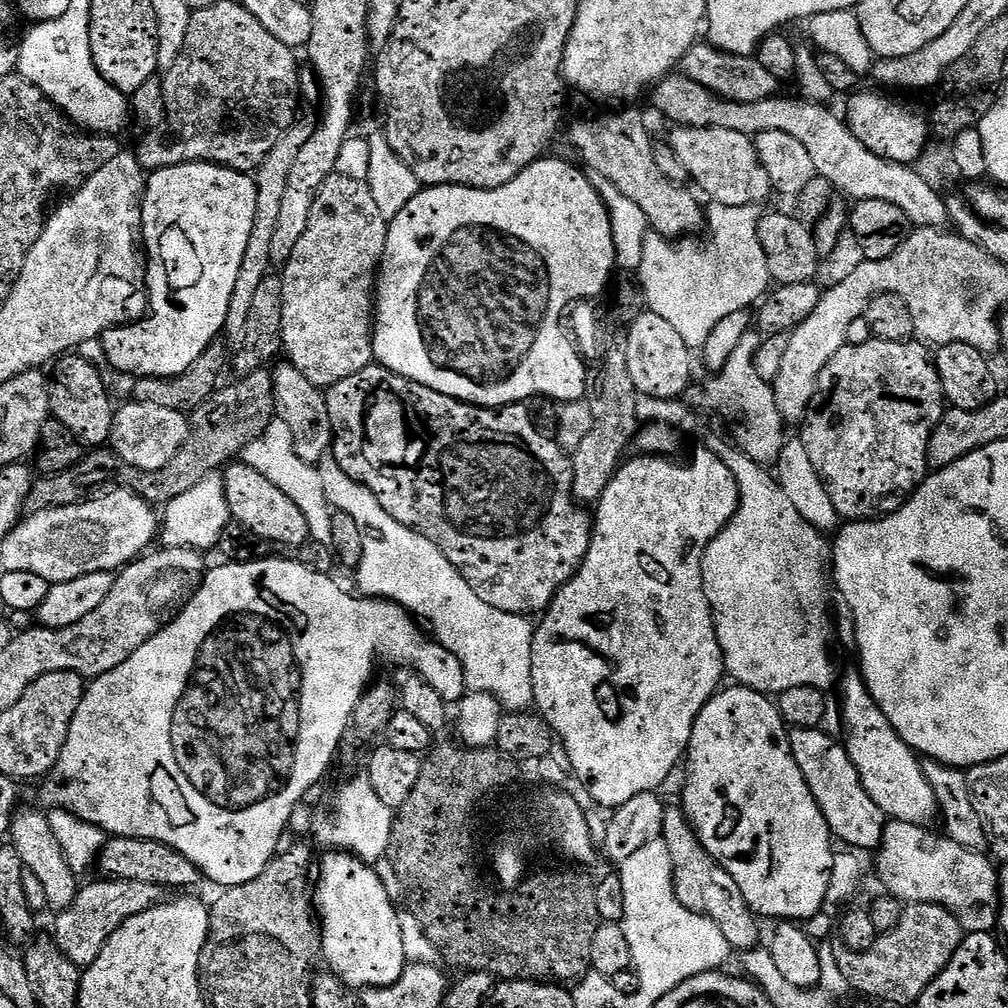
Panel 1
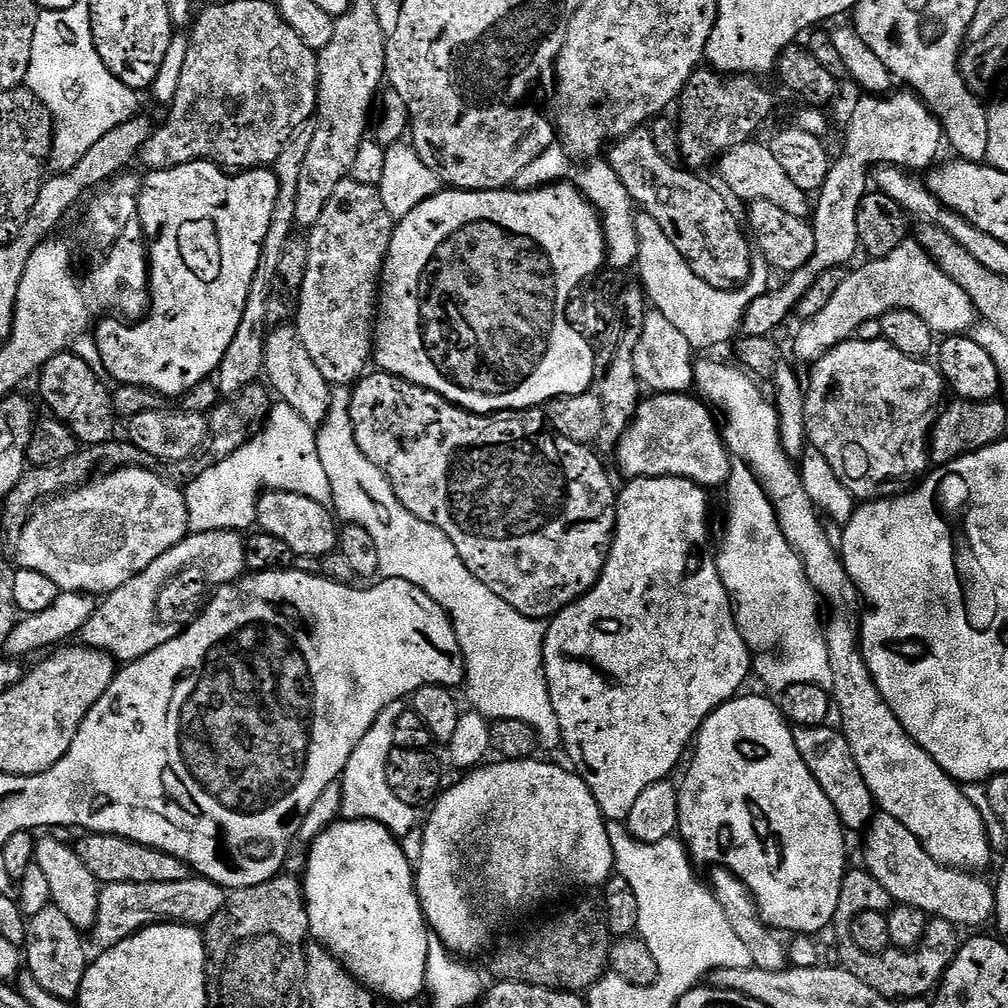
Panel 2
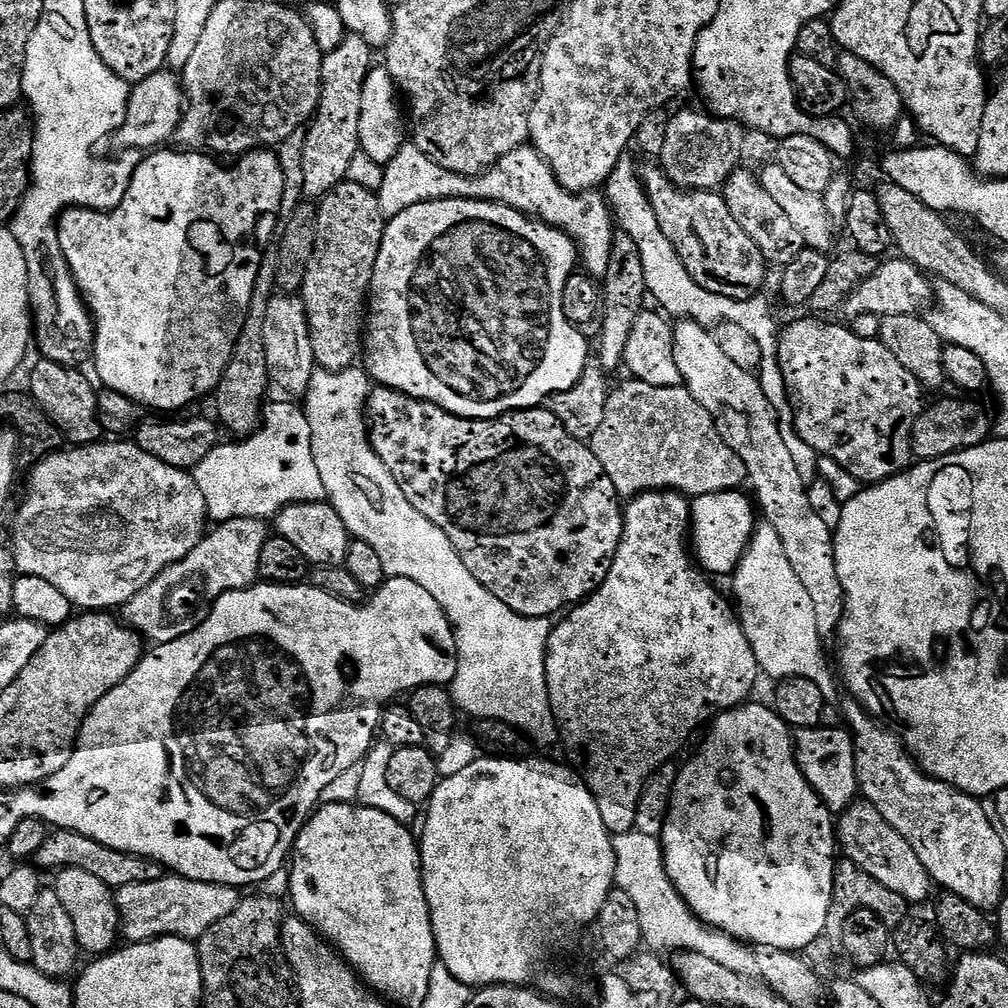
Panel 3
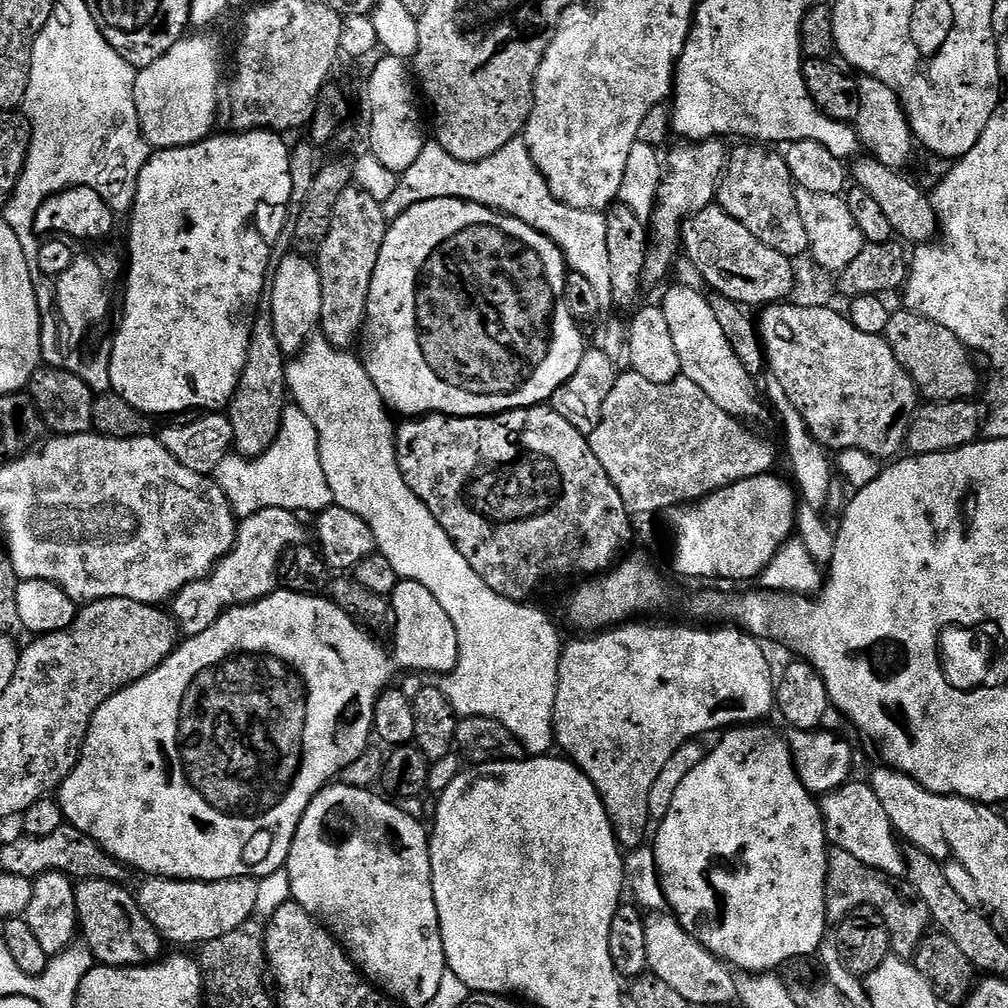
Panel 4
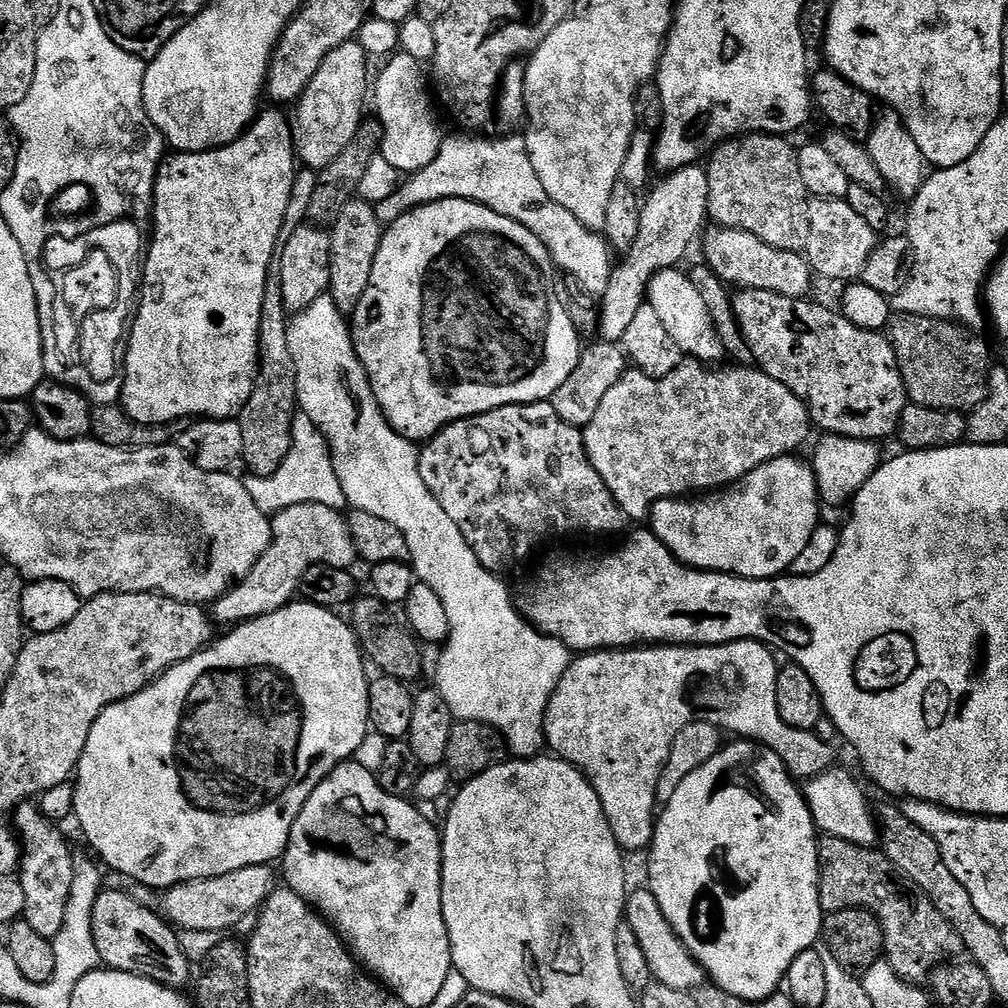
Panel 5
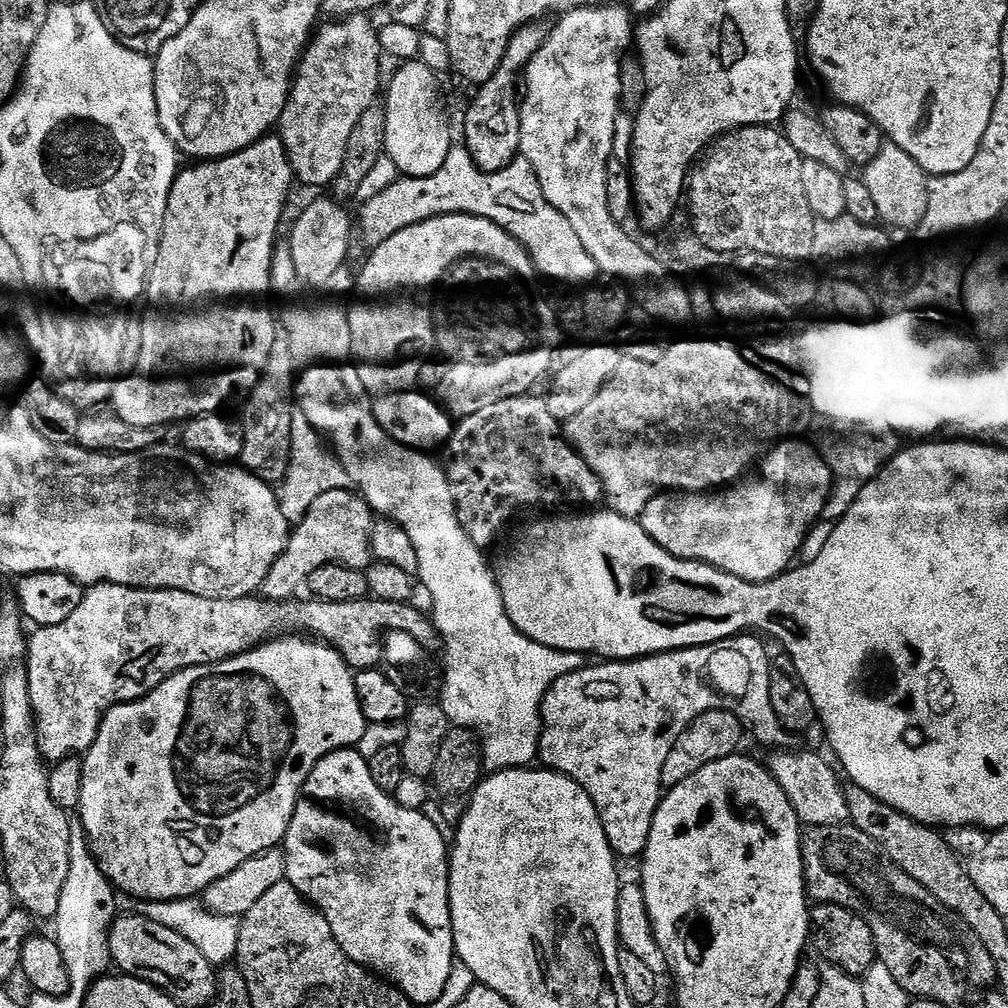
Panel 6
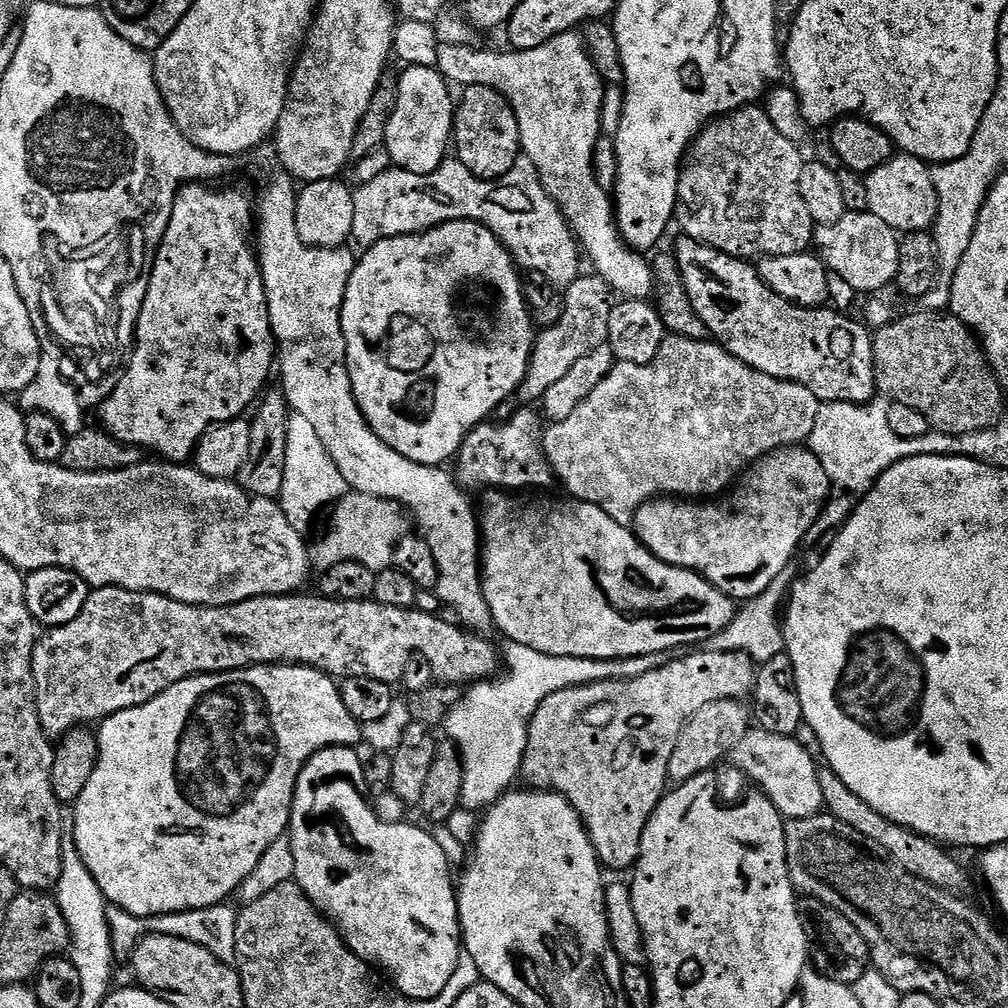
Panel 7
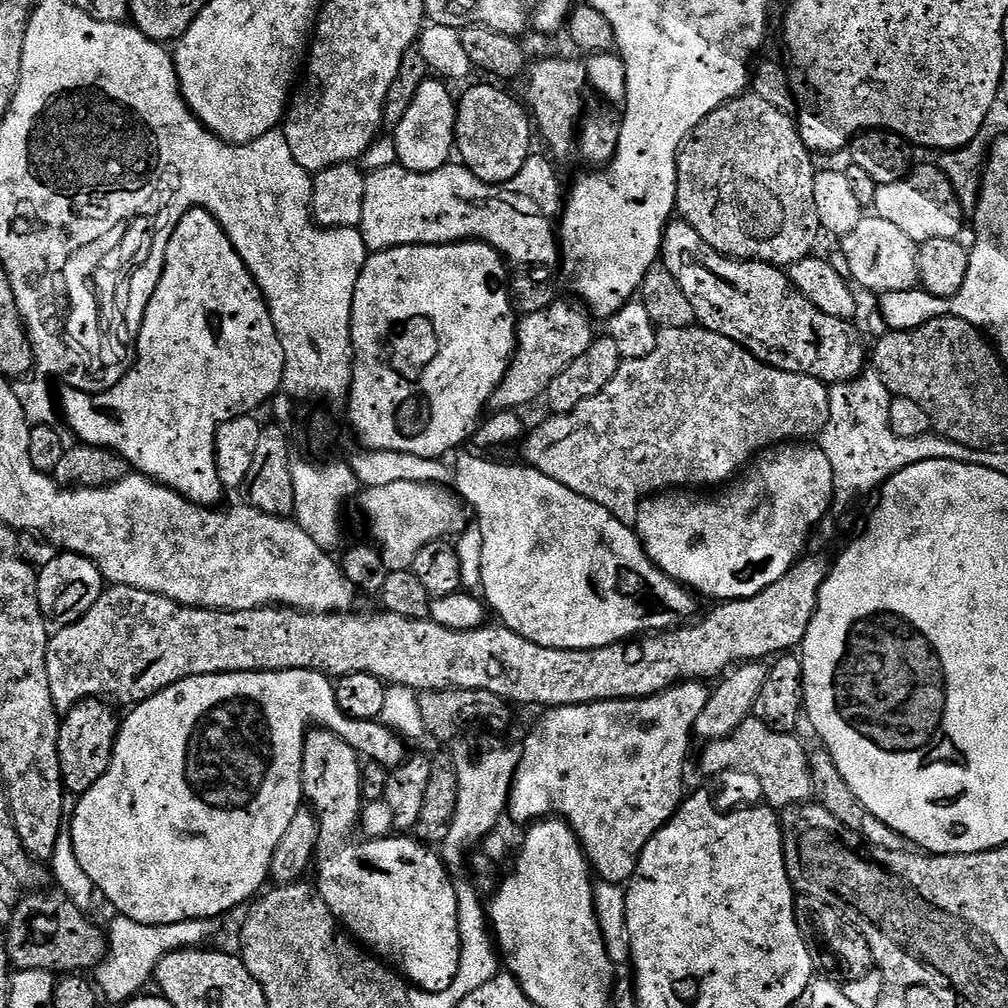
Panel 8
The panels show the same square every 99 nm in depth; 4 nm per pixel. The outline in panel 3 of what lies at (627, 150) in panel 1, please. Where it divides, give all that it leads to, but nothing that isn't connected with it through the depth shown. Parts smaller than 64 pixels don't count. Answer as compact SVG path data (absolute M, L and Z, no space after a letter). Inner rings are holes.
M660 166L644 168L642 179L660 233L669 240L670 246L674 246L690 278L694 278L702 290L710 290L710 294L731 300L745 300L765 287L764 279L768 276L770 265L750 234L746 234L746 230L734 222L734 214L730 214L730 206L726 206L719 191L688 191L680 188Z

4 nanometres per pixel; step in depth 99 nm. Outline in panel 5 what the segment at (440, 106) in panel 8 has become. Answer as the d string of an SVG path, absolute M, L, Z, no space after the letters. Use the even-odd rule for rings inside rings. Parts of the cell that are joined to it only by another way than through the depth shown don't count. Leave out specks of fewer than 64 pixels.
M401 50L387 63L380 77L374 80L374 100L376 96L376 112L380 115L378 123L382 129L378 152L400 174L421 172L430 166L430 162L434 162L442 139L440 128L436 125L436 116L432 113L433 97L426 83L426 72L420 62Z

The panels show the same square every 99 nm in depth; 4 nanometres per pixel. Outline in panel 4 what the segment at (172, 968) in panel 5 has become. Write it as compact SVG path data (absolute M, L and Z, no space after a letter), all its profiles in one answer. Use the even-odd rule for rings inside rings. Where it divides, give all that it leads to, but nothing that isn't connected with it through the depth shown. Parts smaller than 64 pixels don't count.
M81 880L76 884L76 919L79 935L91 950L93 957L101 965L110 968L134 968L137 964L151 964L161 959L166 952L164 937L142 914L136 904L135 895L131 891L128 893L126 888L123 883L106 880Z

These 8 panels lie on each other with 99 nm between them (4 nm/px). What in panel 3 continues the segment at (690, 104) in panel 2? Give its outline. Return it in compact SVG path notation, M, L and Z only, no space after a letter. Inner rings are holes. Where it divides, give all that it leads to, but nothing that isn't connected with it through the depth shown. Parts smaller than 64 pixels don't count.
M680 110L670 116L658 162L678 187L688 191L715 191L739 169L747 131L736 120L722 119L701 110Z

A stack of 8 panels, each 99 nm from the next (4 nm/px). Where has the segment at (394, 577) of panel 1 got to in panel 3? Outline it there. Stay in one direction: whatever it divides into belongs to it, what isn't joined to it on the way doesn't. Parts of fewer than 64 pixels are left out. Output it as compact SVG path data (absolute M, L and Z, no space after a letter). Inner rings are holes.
M353 366L342 370L341 372L326 372L317 370L312 373L310 378L310 386L306 395L302 400L302 407L306 418L310 422L311 434L311 454L314 455L314 466L318 466L318 474L322 477L322 486L324 487L324 495L327 503L332 505L333 510L339 514L339 517L346 523L348 532L351 532L357 540L365 540L370 546L374 546L374 550L378 553L378 558L382 561L384 573L387 577L401 576L402 578L410 578L413 584L422 586L430 594L434 594L434 602L438 602L438 606L442 606L444 617L452 624L452 633L456 636L456 657L458 658L458 670L456 671L455 680L451 681L450 692L454 697L455 703L461 709L465 708L470 715L476 716L480 720L501 720L510 726L520 729L521 732L527 734L536 744L548 744L558 736L558 725L552 714L552 703L548 697L548 683L546 682L546 658L548 657L548 639L554 627L553 621L546 616L539 616L536 620L531 620L529 616L520 616L514 610L510 610L510 606L506 606L506 602L502 602L498 598L494 598L494 594L490 594L490 590L486 590L486 586L482 586L482 582L478 582L478 578L474 578L474 574L470 574L470 570L466 570L466 566L462 562L462 558L454 550L454 546L448 540L448 536L443 530L439 529L434 522L430 522L418 510L414 510L410 502L406 500L402 490L399 489L398 482L391 476L390 470L386 463L382 460L378 453L372 448L372 443L369 440L368 421L365 419L365 408L368 404L368 393L370 391L370 377L363 367Z

